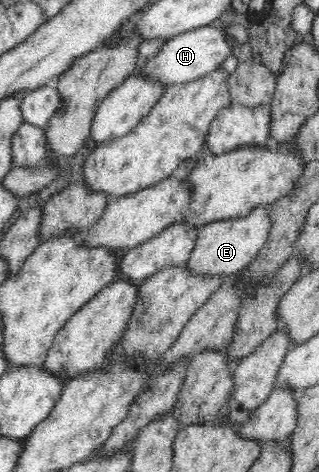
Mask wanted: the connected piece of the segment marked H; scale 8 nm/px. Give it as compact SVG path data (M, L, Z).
M213 24L175 35L168 39L161 51L152 59L137 62L134 76L147 76L148 80L157 80L165 85L181 84L197 80L214 70L221 69L223 62L233 55L234 43L227 37L225 28Z

